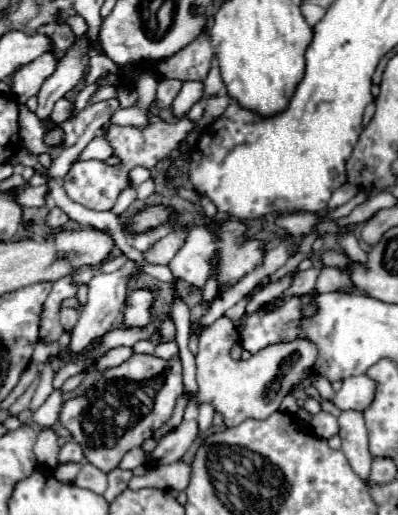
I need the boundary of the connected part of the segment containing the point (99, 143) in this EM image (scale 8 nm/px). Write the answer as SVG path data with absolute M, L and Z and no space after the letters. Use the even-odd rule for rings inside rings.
M99 132L99 134L89 142L89 146L81 152L79 160L93 160L93 158L97 158L97 160L107 160L109 156L111 156L111 146L107 144L103 132Z

